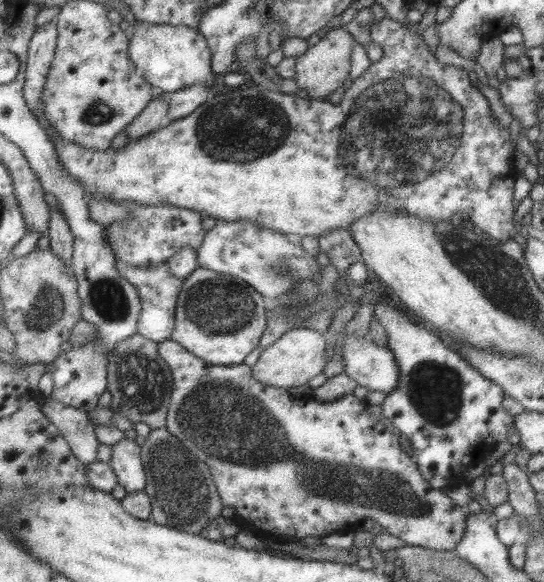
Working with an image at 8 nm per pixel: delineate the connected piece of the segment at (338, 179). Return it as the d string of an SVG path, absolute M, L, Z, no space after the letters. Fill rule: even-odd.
M384 16L379 22L370 25L369 37L371 41L383 48L383 55L378 62L370 63L367 70L361 74L361 77L352 80L351 86L345 90L345 94L336 106L329 104L328 101L311 100L293 93L279 93L277 90L263 89L250 83L237 88L217 88L217 92L209 94L205 103L197 106L187 116L172 120L165 126L159 127L159 130L151 131L145 136L133 140L129 139L125 146L118 149L107 147L105 150L97 150L63 139L54 130L54 126L46 119L44 112L41 110L42 104L39 100L41 99L41 90L45 85L47 72L56 48L57 20L55 19L36 28L33 37L29 40L22 94L27 109L41 125L45 136L53 143L61 167L69 173L69 177L82 184L85 201L87 201L87 197L94 196L94 198L103 198L113 202L133 202L141 206L146 204L170 204L177 208L193 210L203 217L211 216L214 219L226 221L248 220L283 234L296 234L301 237L317 236L318 238L320 234L333 229L348 230L348 226L353 220L374 211L379 205L385 205L391 207L394 211L408 212L422 221L425 219L449 221L449 217L457 213L460 215L461 220L471 220L473 226L477 226L482 230L484 237L494 239L500 243L513 238L515 230L513 214L516 206L513 200L513 181L520 174L519 171L515 171L515 166L513 166L514 161L517 160L514 156L516 151L511 151L508 127L498 123L497 115L490 110L489 102L485 99L483 91L480 87L470 86L466 70L454 68L453 66L443 66L437 62L434 54L429 51L423 42L422 36L417 35L417 33L409 33L403 23Z

